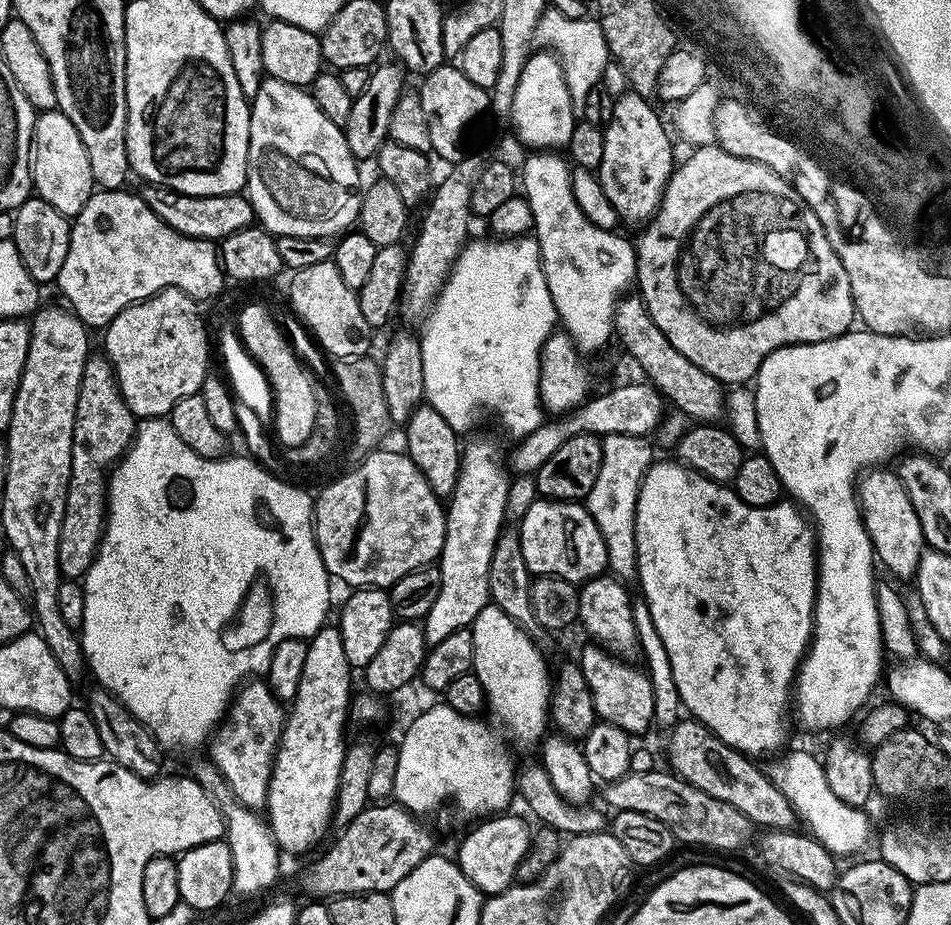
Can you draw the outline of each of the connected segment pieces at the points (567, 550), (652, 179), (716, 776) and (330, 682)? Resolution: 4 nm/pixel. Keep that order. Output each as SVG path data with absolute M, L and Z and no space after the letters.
M543 498L533 499L532 503L528 505L526 514L518 521L518 531L522 558L526 558L526 566L533 577L557 576L566 578L566 582L579 586L585 584L587 580L593 580L596 576L605 575L608 568L606 542L595 524L594 518L588 513L588 509L583 503Z
M631 90L615 97L613 116L603 125L605 153L602 154L598 179L612 209L621 221L643 225L656 215L664 188L672 177L672 140L660 116L645 97Z
M681 718L673 725L668 736L668 764L675 775L698 786L698 790L718 798L718 802L730 802L734 810L742 810L757 829L769 832L790 832L797 827L798 817L790 798L759 768L755 759L736 748L724 744L708 727L695 718Z
M339 627L320 628L308 640L306 663L302 665L302 682L298 682L296 696L291 700L286 712L284 732L280 736L280 745L276 747L276 756L272 759L272 783L268 786L266 805L266 823L272 829L281 853L308 852L328 832L328 824L333 823L338 794L338 778L342 774L342 762L346 751L344 727L350 721L350 701L353 699L352 663L346 658L346 649L342 647L342 634Z

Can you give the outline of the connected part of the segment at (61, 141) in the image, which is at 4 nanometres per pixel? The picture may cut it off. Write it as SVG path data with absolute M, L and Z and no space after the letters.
M62 111L41 112L36 117L32 131L32 187L35 195L69 218L75 218L92 197L94 181L86 146L78 130L74 130L74 122Z

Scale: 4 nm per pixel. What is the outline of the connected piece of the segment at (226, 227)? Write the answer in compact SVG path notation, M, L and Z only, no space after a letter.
M148 186L145 189L142 195L146 206L150 206L166 226L178 230L178 234L219 242L238 230L253 227L254 213L247 195L231 192L225 196L182 196L172 188Z

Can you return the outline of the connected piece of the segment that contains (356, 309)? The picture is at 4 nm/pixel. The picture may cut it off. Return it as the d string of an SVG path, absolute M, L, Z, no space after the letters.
M317 262L315 266L306 266L306 270L292 272L290 278L292 289L288 296L292 299L292 308L316 335L317 342L329 352L329 357L369 355L373 329L368 327L366 318L362 318L362 306L358 306L356 297L357 289L342 282L342 274L338 274L335 262Z

